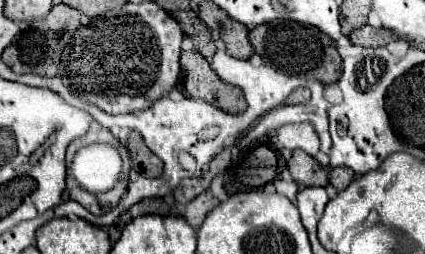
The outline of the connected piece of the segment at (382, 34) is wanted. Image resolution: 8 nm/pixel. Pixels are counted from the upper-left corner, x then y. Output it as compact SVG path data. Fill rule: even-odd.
M362 26L362 28L358 28L358 30L354 30L354 32L350 34L350 40L352 40L354 44L366 46L366 48L372 48L372 46L386 46L386 44L392 42L394 38L396 38L394 32L384 30L384 28L376 30L376 28L372 28L372 26Z

